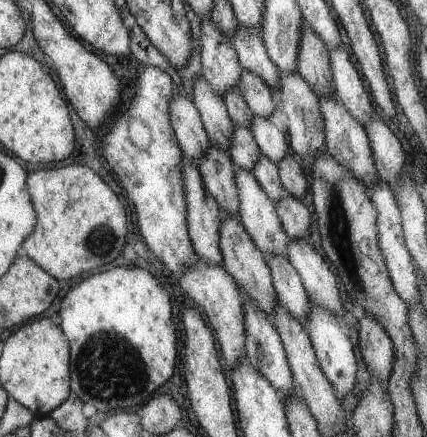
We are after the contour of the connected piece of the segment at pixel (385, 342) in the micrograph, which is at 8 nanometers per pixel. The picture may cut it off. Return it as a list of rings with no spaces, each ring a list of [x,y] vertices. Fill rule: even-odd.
[[[371,315],[359,319],[359,345],[363,360],[374,375],[388,377],[394,367],[395,351],[392,340],[384,327]]]

